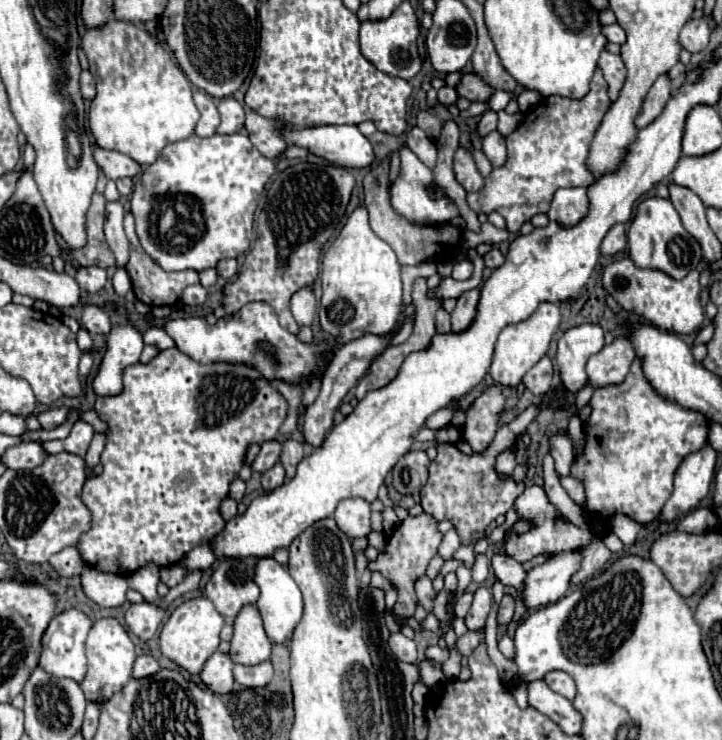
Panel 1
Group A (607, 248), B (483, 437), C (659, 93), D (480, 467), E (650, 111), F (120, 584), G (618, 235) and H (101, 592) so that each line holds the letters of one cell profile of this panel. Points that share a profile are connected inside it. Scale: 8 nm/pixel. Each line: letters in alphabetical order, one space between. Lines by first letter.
A G
B
C E
D
F H

